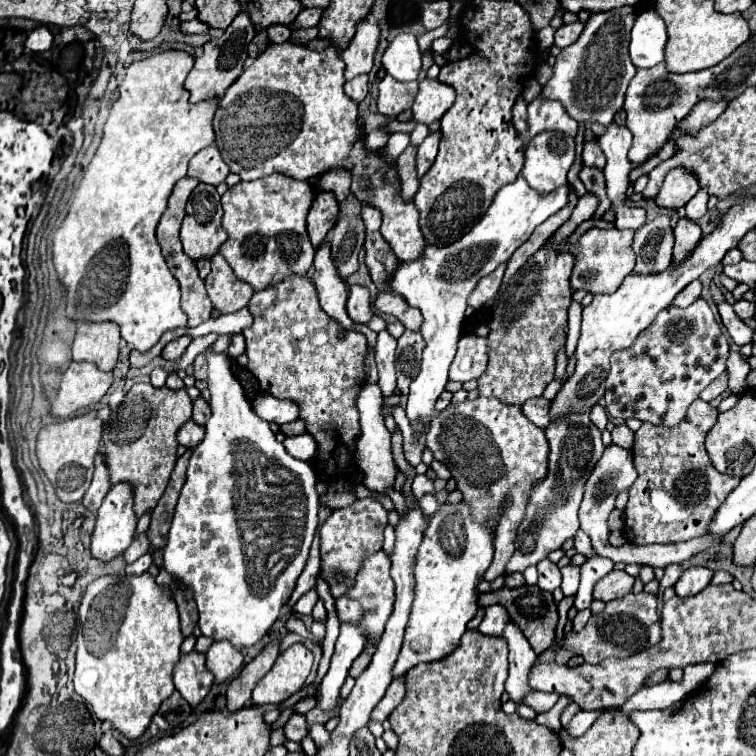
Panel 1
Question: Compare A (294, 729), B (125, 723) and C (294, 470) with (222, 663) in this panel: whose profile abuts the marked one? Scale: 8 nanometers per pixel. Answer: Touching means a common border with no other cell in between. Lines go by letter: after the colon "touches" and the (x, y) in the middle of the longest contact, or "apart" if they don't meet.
A: apart
B: apart
C: touches (228, 642)

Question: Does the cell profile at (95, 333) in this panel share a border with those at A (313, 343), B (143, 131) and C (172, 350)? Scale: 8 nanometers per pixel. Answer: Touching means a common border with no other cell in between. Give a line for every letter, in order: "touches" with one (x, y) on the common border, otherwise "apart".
A: apart
B: touches (105, 320)
C: apart

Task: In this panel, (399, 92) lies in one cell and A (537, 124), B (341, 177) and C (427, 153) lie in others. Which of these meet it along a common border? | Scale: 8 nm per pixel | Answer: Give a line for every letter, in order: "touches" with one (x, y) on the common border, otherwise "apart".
A: apart
B: apart
C: apart

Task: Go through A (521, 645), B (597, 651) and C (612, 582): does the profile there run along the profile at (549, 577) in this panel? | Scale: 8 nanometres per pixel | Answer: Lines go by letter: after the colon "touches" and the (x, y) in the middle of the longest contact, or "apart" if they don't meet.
A: apart
B: apart
C: apart

